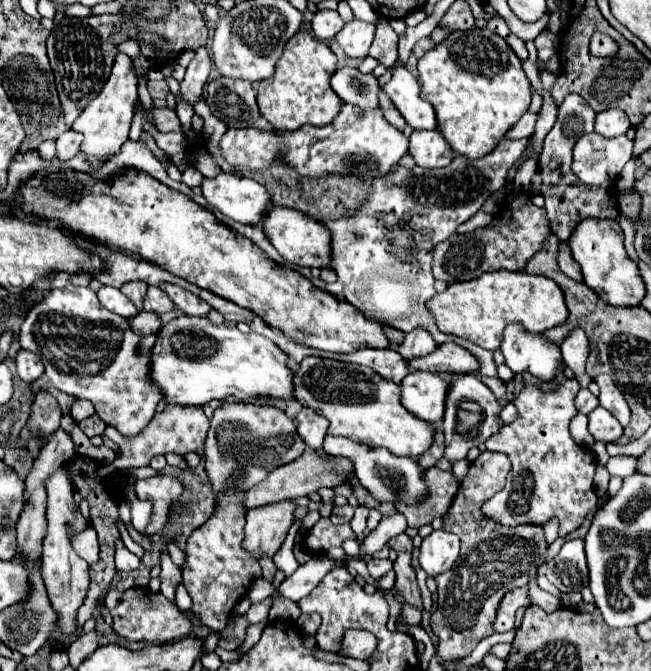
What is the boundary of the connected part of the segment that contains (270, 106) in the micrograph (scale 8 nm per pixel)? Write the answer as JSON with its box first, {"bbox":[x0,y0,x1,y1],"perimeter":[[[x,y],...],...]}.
{"bbox":[257,32,341,132],"perimeter":[[[297,32],[287,42],[287,48],[277,64],[275,74],[259,82],[257,104],[261,116],[279,132],[293,132],[305,124],[329,124],[341,110],[341,100],[329,86],[329,78],[335,68],[337,56],[329,50],[325,42],[319,42],[309,32]]]}

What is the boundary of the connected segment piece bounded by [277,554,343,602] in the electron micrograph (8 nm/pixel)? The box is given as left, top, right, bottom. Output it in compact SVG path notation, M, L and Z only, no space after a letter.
M323 554L319 556L311 556L309 562L305 562L303 566L299 566L291 576L287 576L281 586L277 588L277 594L281 598L289 598L293 602L299 602L301 598L305 598L317 584L319 580L323 580L323 576L333 570L337 564L343 564L343 560L331 560Z

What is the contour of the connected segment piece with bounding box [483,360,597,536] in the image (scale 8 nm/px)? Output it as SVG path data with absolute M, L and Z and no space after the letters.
M561 360L555 380L549 380L557 384L557 388L551 392L541 390L539 384L543 384L543 380L535 380L531 372L523 372L525 386L513 400L517 420L503 426L495 436L491 436L491 440L485 442L489 450L505 452L513 462L505 488L483 504L483 514L499 524L543 526L549 518L557 516L561 524L559 536L565 536L579 528L585 516L597 506L593 484L597 464L593 452L579 446L569 434L569 422L577 414L573 400L579 392L579 384L565 378L563 370L565 362Z

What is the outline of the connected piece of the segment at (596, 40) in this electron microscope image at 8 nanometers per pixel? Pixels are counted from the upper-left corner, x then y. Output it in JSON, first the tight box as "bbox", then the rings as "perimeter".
{"bbox":[591,32,619,58],"perimeter":[[[595,32],[591,36],[591,54],[595,56],[603,56],[603,58],[611,58],[619,52],[619,44],[615,44],[615,40],[611,40],[609,36]]]}

